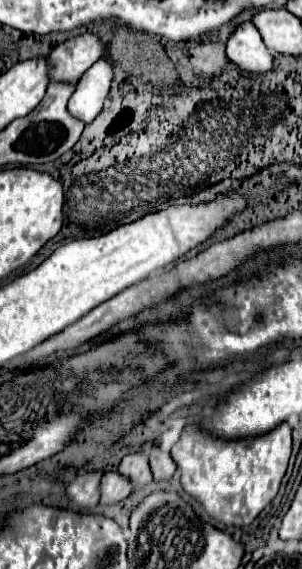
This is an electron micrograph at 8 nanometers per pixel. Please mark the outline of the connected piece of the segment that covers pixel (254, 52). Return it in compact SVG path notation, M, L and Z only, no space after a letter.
M250 21L240 23L230 33L226 41L226 55L250 73L268 73L274 65L274 55L268 51L258 29Z

